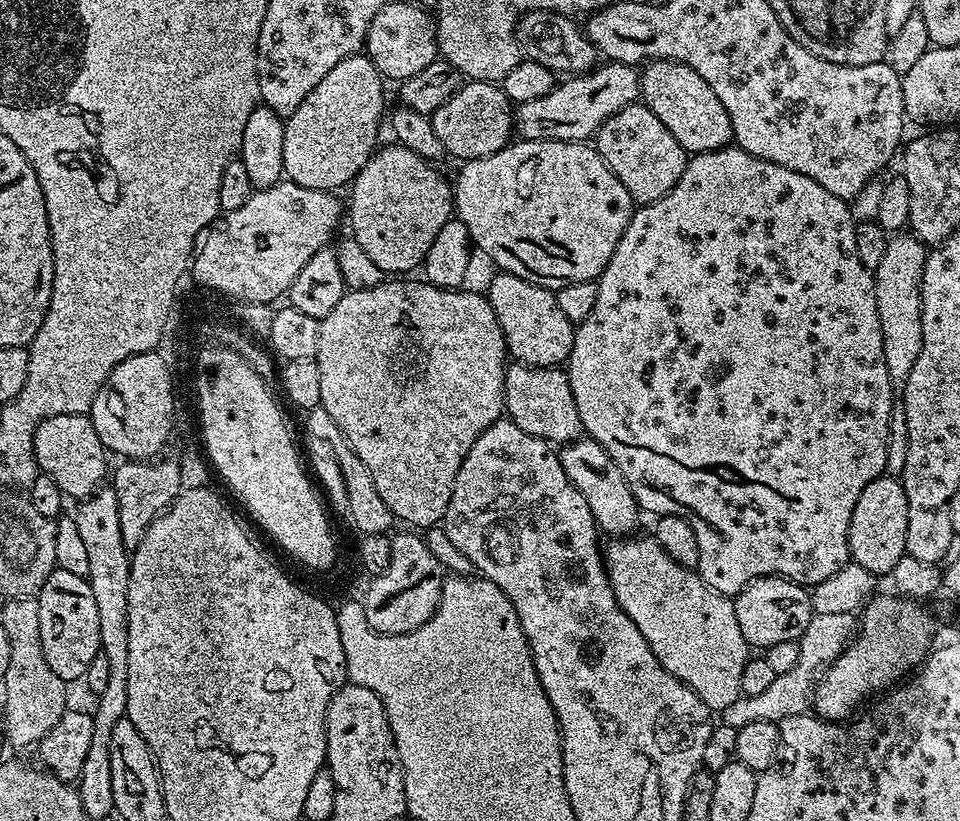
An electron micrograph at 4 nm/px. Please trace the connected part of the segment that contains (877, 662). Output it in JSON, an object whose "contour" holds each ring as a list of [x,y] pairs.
{"contour":[[[896,594],[880,595],[873,595],[862,609],[864,633],[860,632],[841,655],[823,669],[820,677],[824,677],[821,678],[820,685],[817,683],[811,689],[811,707],[815,715],[822,720],[847,721],[853,715],[851,712],[867,696],[875,697],[891,689],[897,682],[903,681],[927,657],[933,647],[932,616],[924,606]]]}

